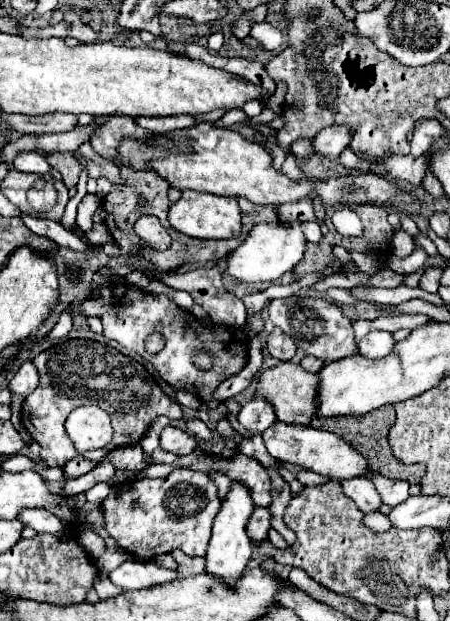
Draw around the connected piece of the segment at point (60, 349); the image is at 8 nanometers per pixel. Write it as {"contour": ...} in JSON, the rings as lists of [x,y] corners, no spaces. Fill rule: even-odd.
{"contour":[[[65,339],[63,343],[57,343],[39,353],[33,359],[33,365],[39,371],[39,385],[23,401],[21,423],[41,445],[39,457],[47,467],[61,467],[69,459],[77,457],[77,451],[63,427],[67,415],[75,407],[99,405],[101,409],[109,411],[111,423],[115,427],[115,439],[111,439],[111,443],[103,447],[101,453],[139,443],[151,421],[159,415],[167,415],[169,419],[181,417],[181,405],[161,391],[153,375],[139,361],[99,341]]]}

